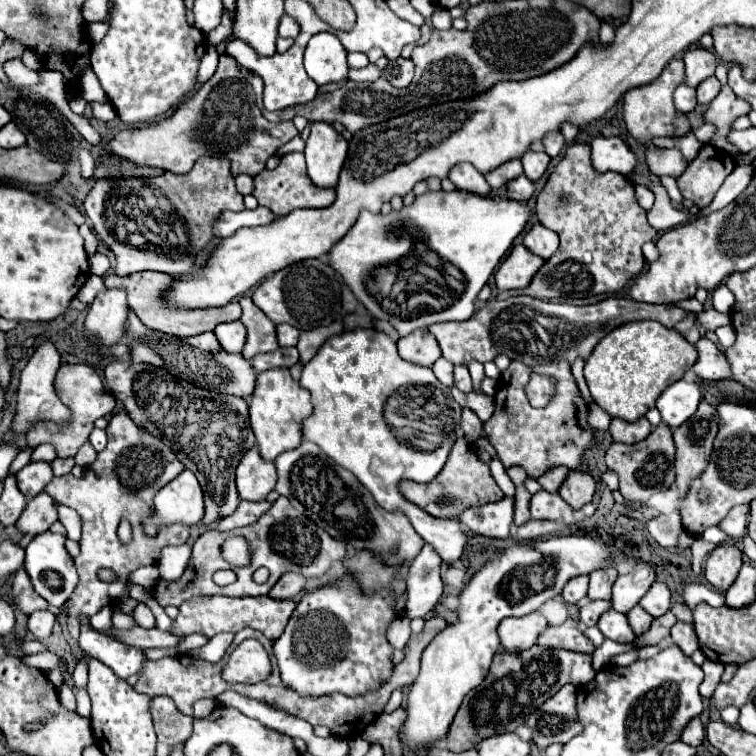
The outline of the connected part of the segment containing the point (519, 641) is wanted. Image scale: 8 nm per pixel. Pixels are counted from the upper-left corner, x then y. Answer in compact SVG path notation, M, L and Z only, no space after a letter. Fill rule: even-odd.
M534 611L526 617L510 617L504 619L498 627L498 635L502 641L502 647L510 653L518 653L524 649L530 649L538 635L546 629L546 619L540 611Z

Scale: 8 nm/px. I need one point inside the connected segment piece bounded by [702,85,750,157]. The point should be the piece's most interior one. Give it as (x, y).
(726, 107)

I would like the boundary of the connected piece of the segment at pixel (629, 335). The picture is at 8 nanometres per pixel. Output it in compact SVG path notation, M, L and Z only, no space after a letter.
M632 321L624 323L618 329L612 329L592 351L592 355L586 359L584 377L590 387L590 393L594 401L610 415L620 417L624 421L636 421L640 419L648 409L654 407L660 393L672 385L674 381L682 379L682 375L696 363L698 351L692 343L688 343L676 329L668 329L662 323L656 321Z

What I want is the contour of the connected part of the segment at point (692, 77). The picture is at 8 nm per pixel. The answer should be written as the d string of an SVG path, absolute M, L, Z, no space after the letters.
M696 47L696 49L688 49L684 53L684 65L686 65L686 79L684 83L688 83L690 87L696 87L698 83L702 83L702 79L708 79L708 75L714 75L716 69L716 57L712 51L704 49L704 47Z

